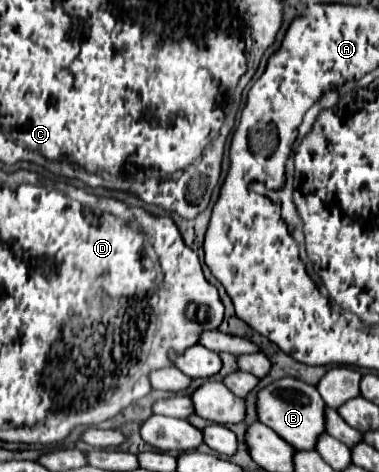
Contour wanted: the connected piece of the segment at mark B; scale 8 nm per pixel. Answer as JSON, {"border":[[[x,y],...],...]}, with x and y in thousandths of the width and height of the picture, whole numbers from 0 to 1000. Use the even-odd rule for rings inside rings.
{"border":[[[744,799],[681,824],[675,879],[686,896],[728,913],[776,951],[828,951],[844,917],[855,917],[855,850],[844,833],[834,833],[834,820],[776,799]]]}

